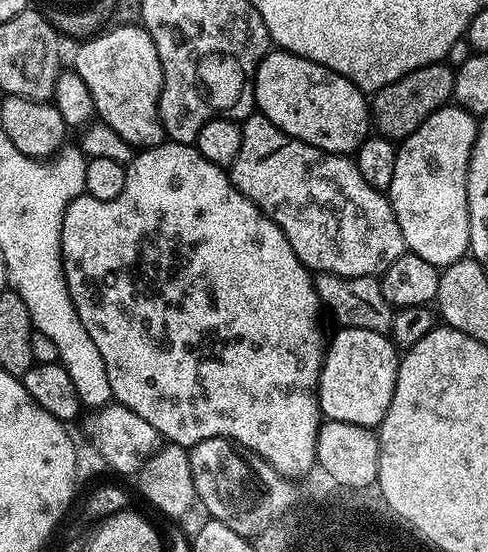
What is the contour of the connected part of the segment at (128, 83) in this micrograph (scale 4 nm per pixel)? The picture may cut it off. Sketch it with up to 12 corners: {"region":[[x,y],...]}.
{"region":[[142,25],[76,46],[98,122],[132,149],[165,139],[163,70]]}

